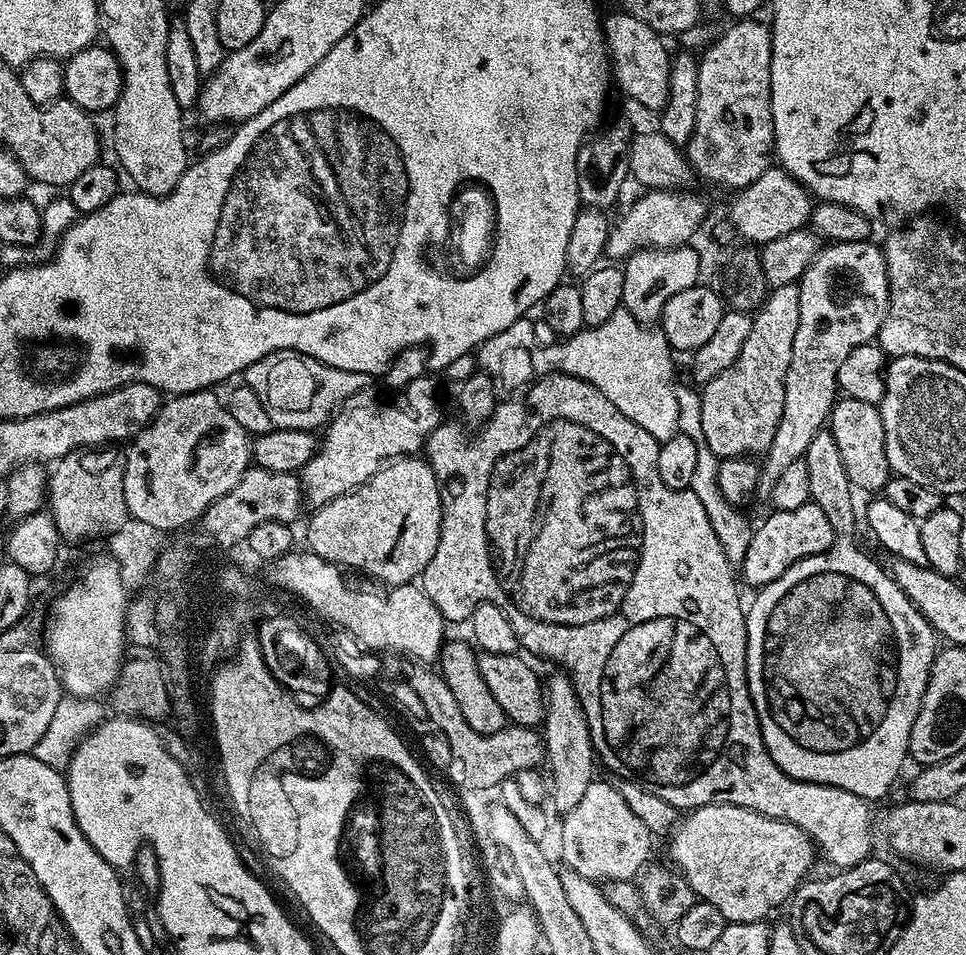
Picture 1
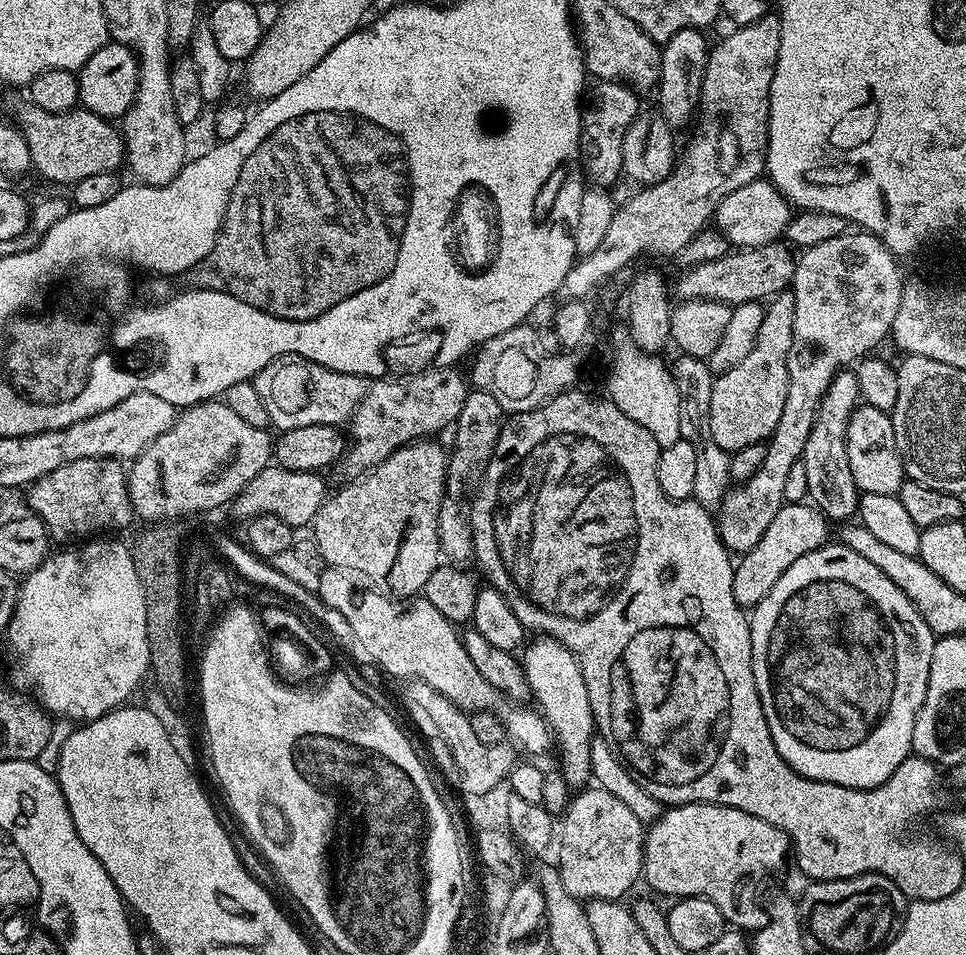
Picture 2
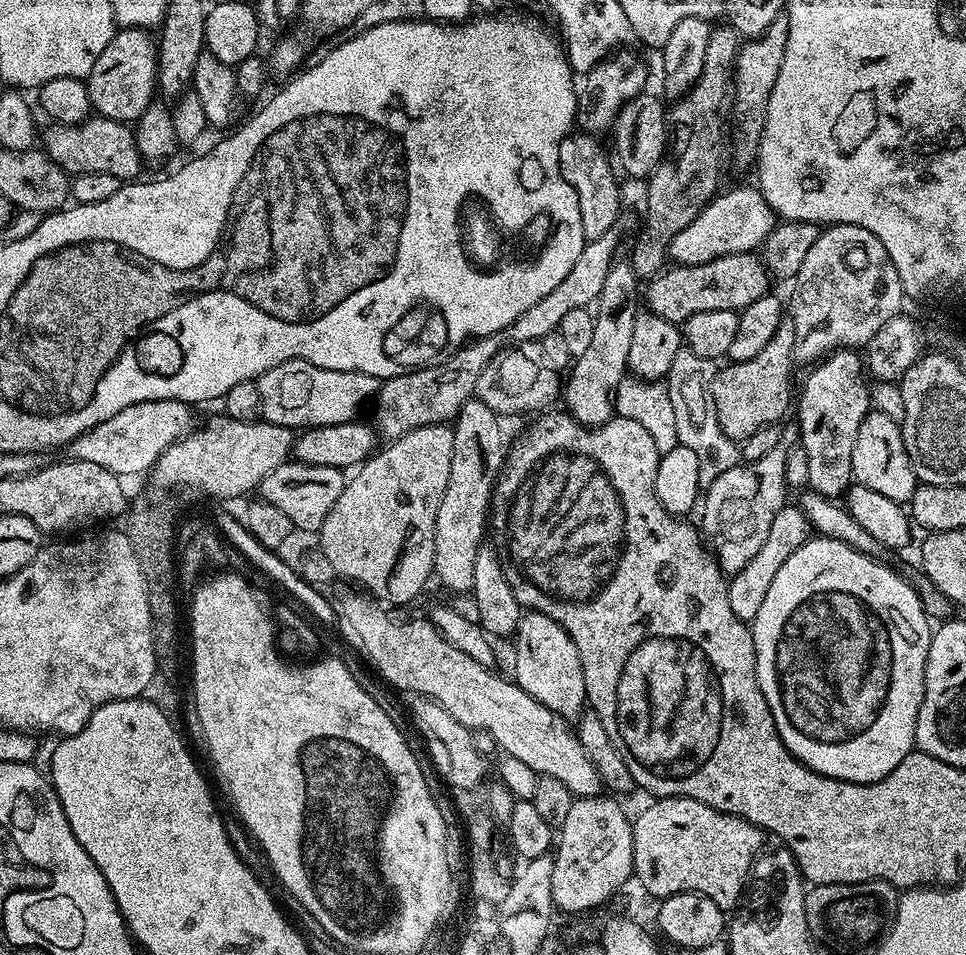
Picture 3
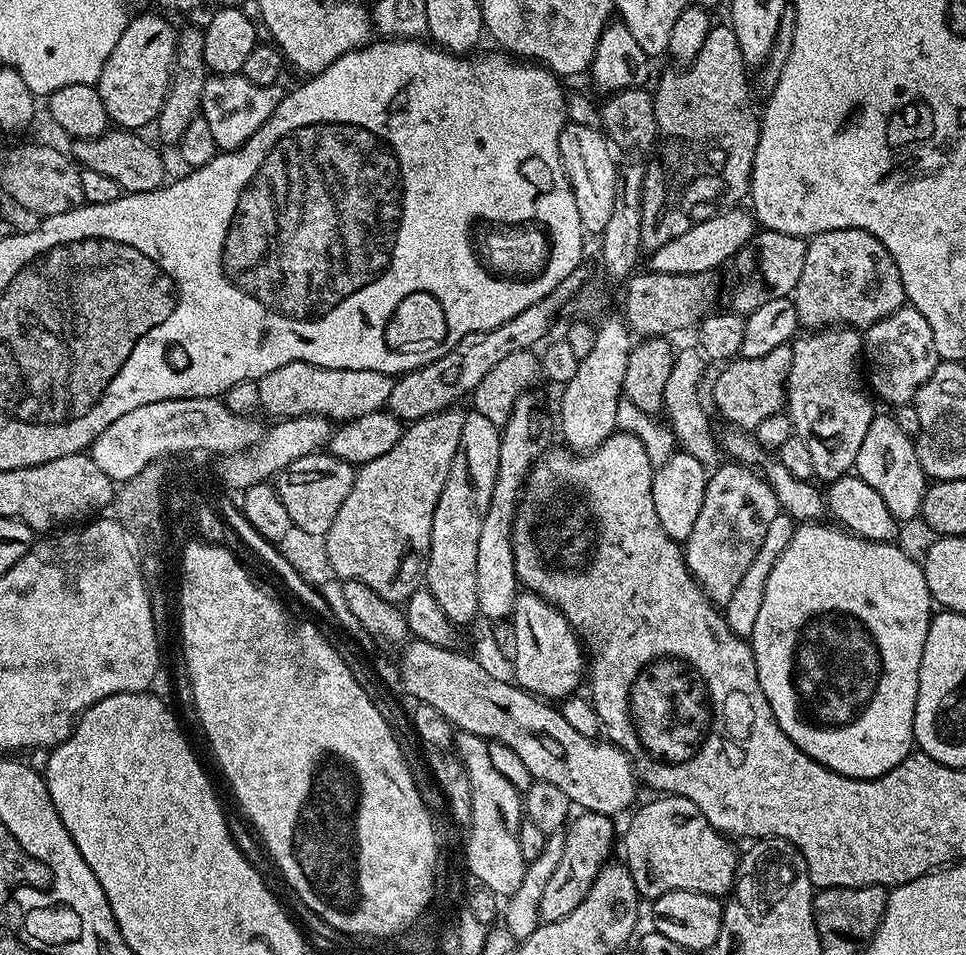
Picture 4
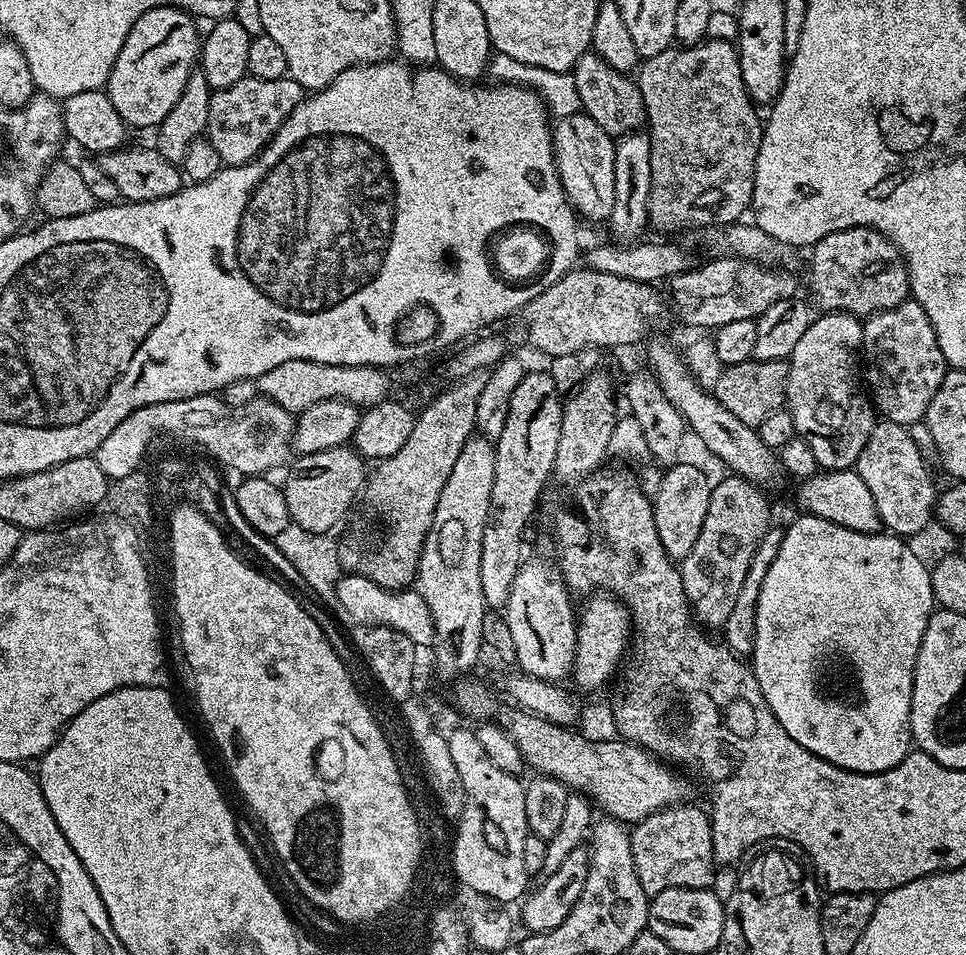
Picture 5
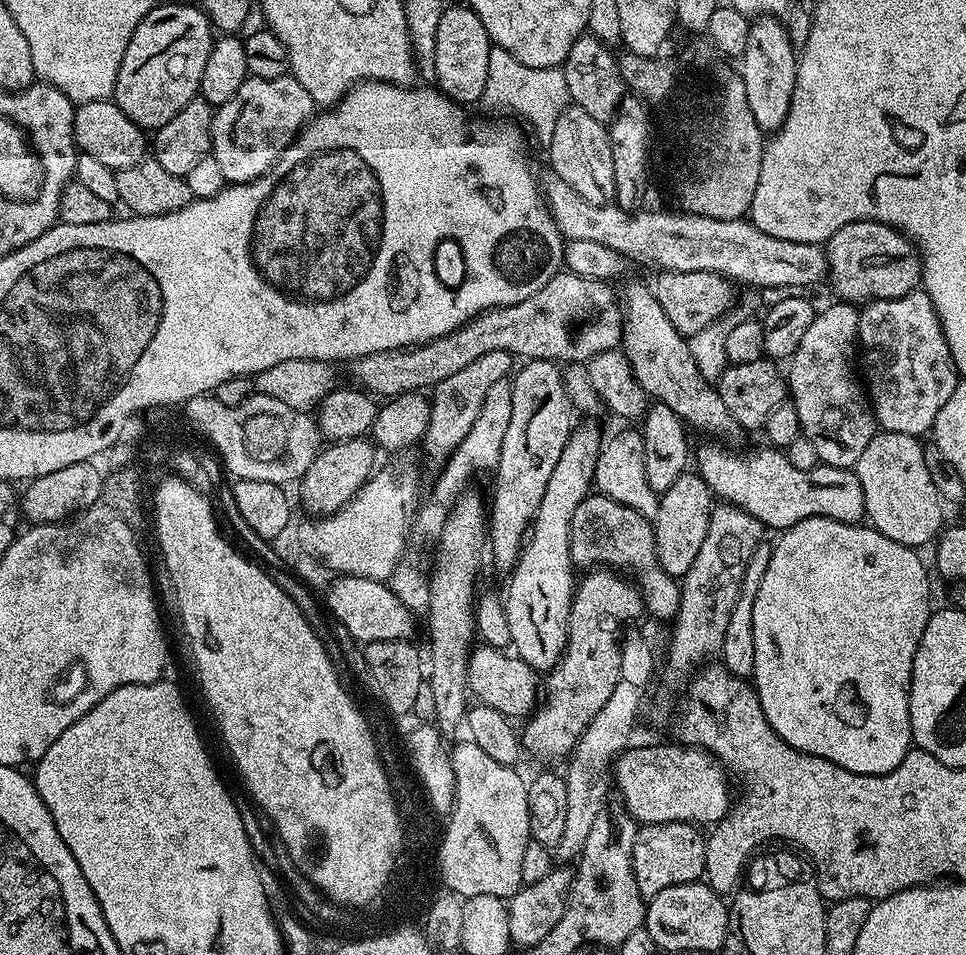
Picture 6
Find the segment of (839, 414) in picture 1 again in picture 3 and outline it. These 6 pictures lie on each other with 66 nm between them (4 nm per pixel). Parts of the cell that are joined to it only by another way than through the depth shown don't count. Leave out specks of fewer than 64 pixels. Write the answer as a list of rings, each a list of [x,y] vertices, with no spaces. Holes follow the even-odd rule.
[[[875,410],[869,411],[862,418],[854,441],[852,479],[855,483],[875,490],[899,504],[911,501],[918,481],[906,454],[906,446],[902,442],[897,421],[886,418],[886,414]]]

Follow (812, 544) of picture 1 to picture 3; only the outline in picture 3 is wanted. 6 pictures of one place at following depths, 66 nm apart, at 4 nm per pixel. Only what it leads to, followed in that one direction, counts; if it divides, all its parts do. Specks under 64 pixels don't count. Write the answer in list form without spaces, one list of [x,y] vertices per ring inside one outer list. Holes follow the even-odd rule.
[[[788,502],[782,510],[778,510],[778,515],[774,517],[774,522],[770,526],[770,531],[766,537],[766,543],[758,549],[758,554],[742,566],[742,570],[731,573],[728,580],[728,597],[730,598],[730,610],[739,620],[751,622],[758,614],[762,601],[766,598],[766,590],[770,590],[770,582],[774,582],[774,574],[782,570],[782,562],[798,550],[810,538],[810,527],[806,514],[795,503]]]

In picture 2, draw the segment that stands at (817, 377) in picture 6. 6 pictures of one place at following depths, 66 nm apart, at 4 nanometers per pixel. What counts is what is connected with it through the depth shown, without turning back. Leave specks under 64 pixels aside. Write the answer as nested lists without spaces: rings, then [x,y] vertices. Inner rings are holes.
[[[850,370],[838,372],[820,400],[814,426],[811,427],[800,459],[800,463],[806,468],[807,497],[832,522],[849,521],[859,511],[860,491],[851,473],[845,442],[849,414],[858,406],[859,397],[855,373]]]

